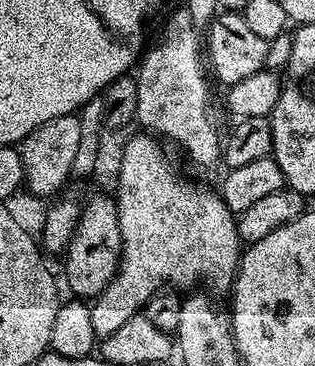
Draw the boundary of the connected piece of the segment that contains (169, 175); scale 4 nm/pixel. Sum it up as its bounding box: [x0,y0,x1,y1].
[90,132,242,340]

